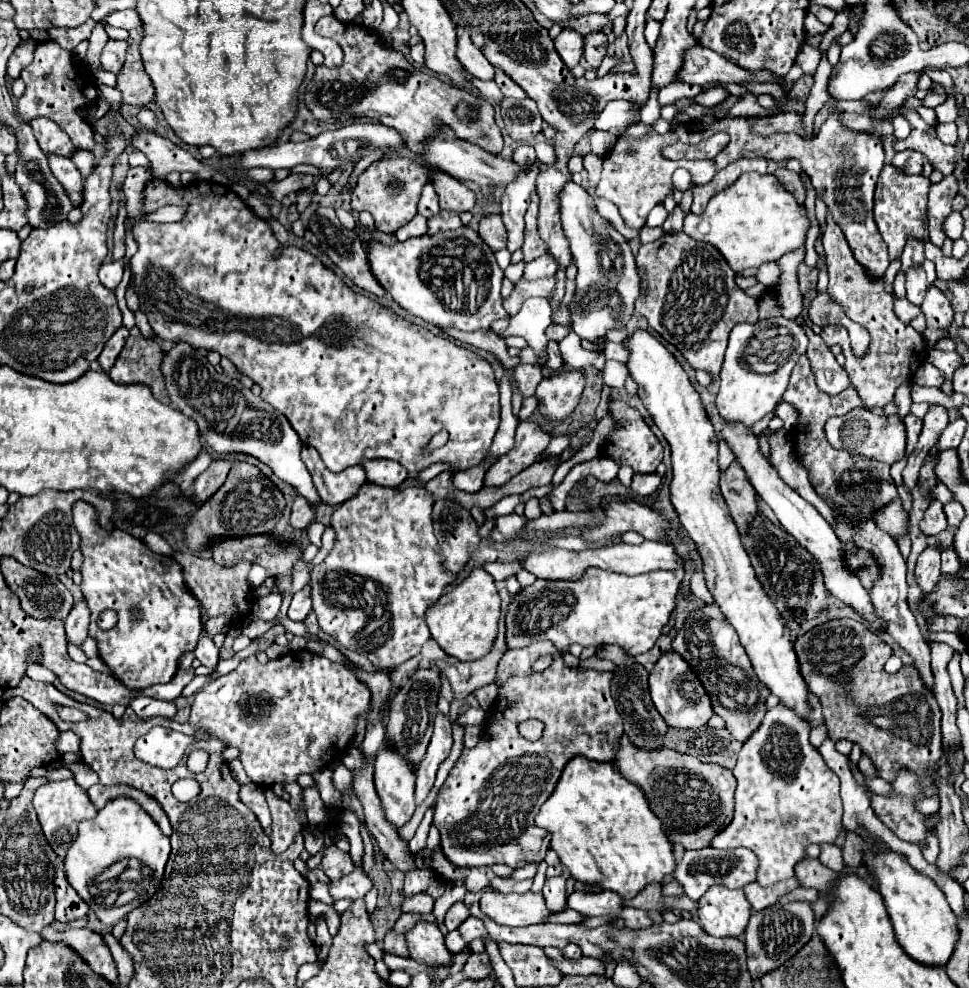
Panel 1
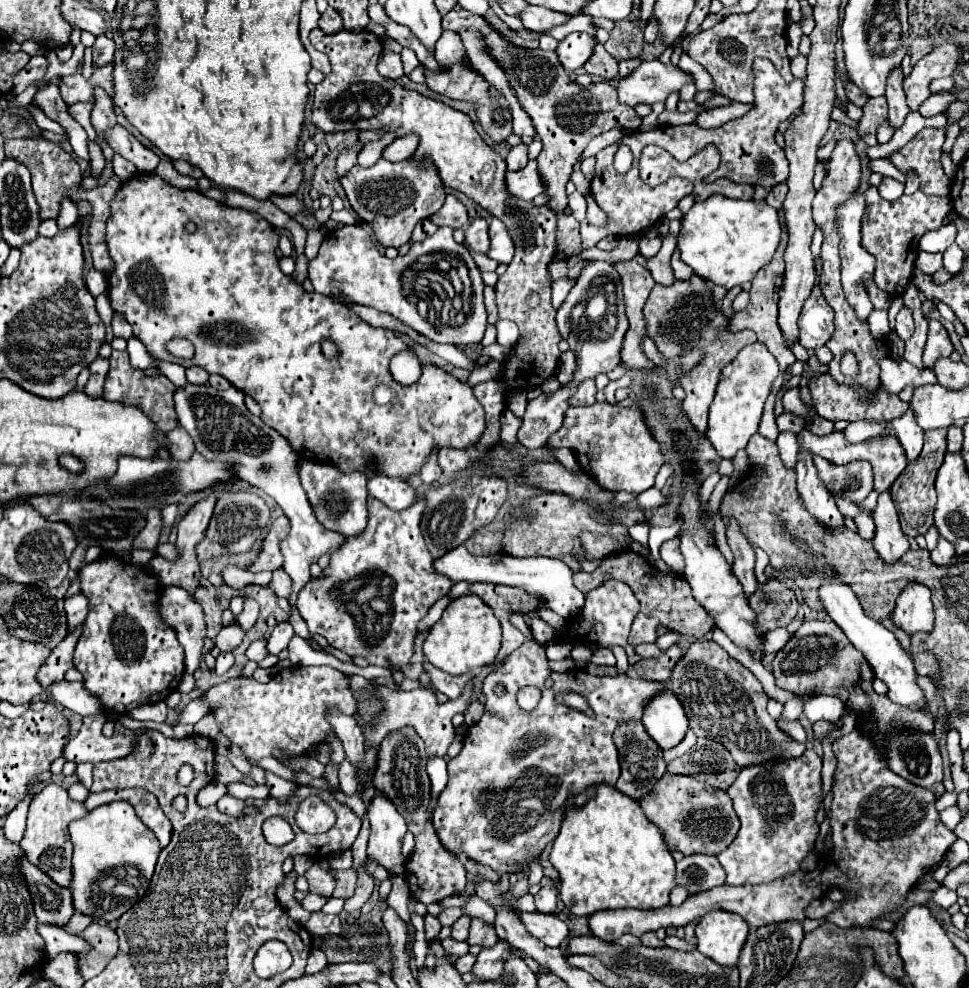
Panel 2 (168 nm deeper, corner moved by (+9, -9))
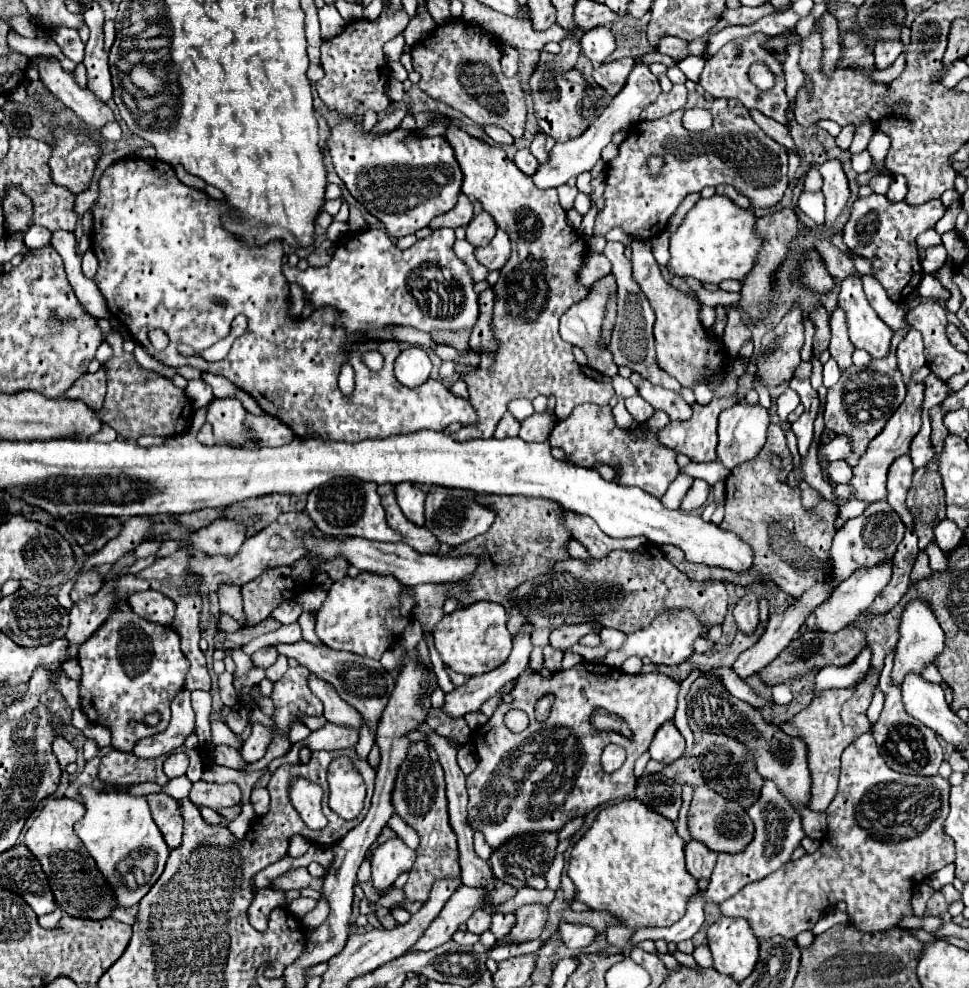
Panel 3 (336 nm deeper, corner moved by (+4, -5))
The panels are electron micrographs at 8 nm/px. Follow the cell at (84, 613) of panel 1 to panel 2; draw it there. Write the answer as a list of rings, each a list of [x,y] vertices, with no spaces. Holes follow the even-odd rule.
[[[83,593],[65,597],[65,611],[67,611],[67,621],[69,627],[77,627],[77,623],[83,623],[89,611],[89,601]]]

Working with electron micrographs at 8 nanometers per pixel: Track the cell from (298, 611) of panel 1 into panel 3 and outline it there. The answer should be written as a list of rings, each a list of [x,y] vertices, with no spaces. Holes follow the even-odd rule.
[[[274,645],[262,647],[262,649],[258,649],[258,651],[252,655],[254,665],[256,665],[256,667],[264,667],[264,669],[268,669],[268,667],[276,661],[276,657],[278,657],[278,651],[274,651]]]

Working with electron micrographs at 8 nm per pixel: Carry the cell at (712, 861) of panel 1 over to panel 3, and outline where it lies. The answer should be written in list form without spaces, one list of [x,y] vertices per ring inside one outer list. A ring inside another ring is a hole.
[[[690,841],[686,845],[686,869],[696,881],[708,879],[712,875],[714,867],[716,867],[716,857],[718,857],[718,853],[710,851],[700,841]]]

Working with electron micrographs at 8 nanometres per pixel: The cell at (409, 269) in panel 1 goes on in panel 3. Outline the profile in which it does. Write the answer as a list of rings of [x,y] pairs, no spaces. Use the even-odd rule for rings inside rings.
[[[370,227],[364,231],[346,233],[346,237],[336,247],[328,265],[308,267],[305,271],[300,271],[297,267],[284,264],[282,271],[289,283],[300,283],[304,287],[306,299],[310,299],[316,309],[324,305],[336,307],[342,313],[342,319],[338,319],[336,325],[342,325],[348,333],[354,333],[356,329],[364,329],[364,331],[378,329],[388,323],[410,325],[426,333],[434,329],[472,331],[480,313],[478,295],[474,291],[470,269],[466,267],[466,263],[462,263],[462,259],[454,255],[454,249],[452,249],[454,241],[456,241],[454,229],[436,229],[430,237],[402,251],[392,243],[392,239],[382,229]]]

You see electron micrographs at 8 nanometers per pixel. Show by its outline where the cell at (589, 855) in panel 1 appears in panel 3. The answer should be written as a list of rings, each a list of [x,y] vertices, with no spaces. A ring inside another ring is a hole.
[[[628,799],[628,801],[620,801],[616,805],[608,805],[604,807],[596,819],[592,821],[590,829],[572,845],[572,853],[570,853],[570,867],[568,867],[568,877],[572,879],[572,883],[576,885],[576,901],[582,901],[586,903],[590,909],[604,909],[604,911],[610,911],[614,913],[618,919],[622,919],[630,929],[640,929],[640,927],[668,927],[672,923],[676,923],[684,913],[686,913],[686,899],[698,891],[698,885],[696,885],[696,879],[692,879],[692,875],[686,871],[684,867],[684,841],[682,837],[676,833],[676,827],[670,819],[650,811],[642,801],[638,799]]]

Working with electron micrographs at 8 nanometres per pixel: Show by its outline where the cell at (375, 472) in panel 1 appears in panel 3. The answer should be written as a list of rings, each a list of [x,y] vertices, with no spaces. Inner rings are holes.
[[[396,483],[394,493],[396,493],[398,505],[404,511],[404,515],[412,523],[424,525],[424,497],[426,497],[426,493],[418,485],[412,485],[412,483]]]

